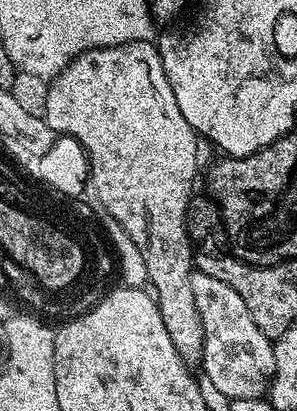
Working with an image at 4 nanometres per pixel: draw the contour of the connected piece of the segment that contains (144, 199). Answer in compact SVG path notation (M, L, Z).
M151 41L127 42L121 46L111 46L101 50L88 50L77 56L61 74L51 79L48 95L44 98L44 110L42 117L48 122L50 128L55 130L57 135L68 135L80 142L88 156L88 164L91 170L90 186L96 189L96 198L101 202L102 210L108 213L125 229L126 235L138 246L142 259L146 262L148 282L154 291L154 297L162 320L166 324L166 332L170 332L170 340L174 340L174 348L179 352L180 357L188 364L196 364L200 361L200 353L204 347L204 329L202 320L198 316L198 308L194 308L194 296L192 295L192 276L194 273L194 246L188 237L188 225L186 224L186 212L188 201L194 196L192 185L196 182L196 142L198 135L190 124L186 124L186 116L178 109L178 100L174 100L174 92L170 88L170 80L166 80L166 72L162 68L159 49Z

